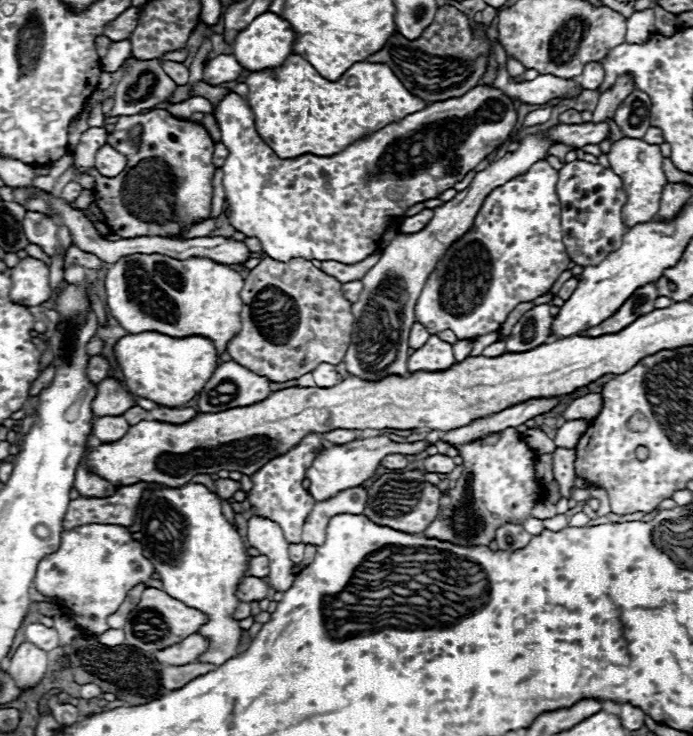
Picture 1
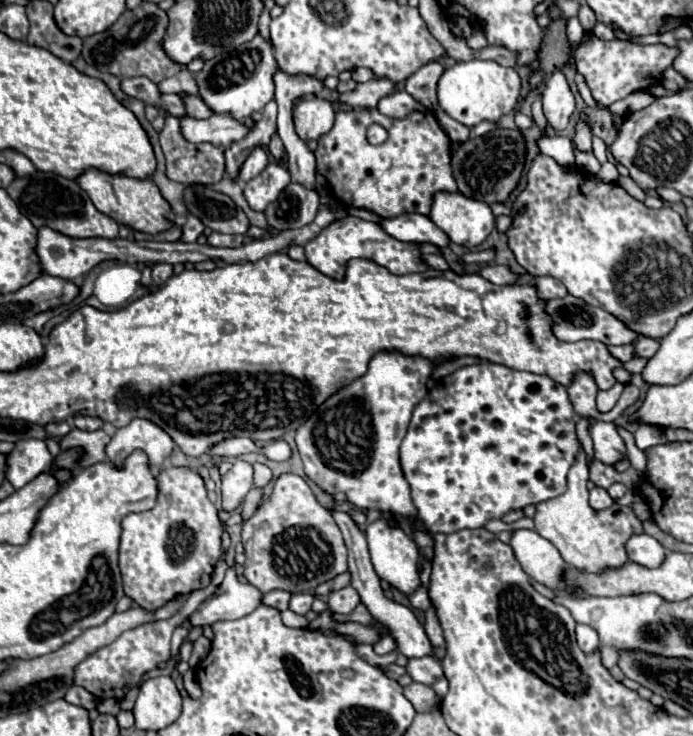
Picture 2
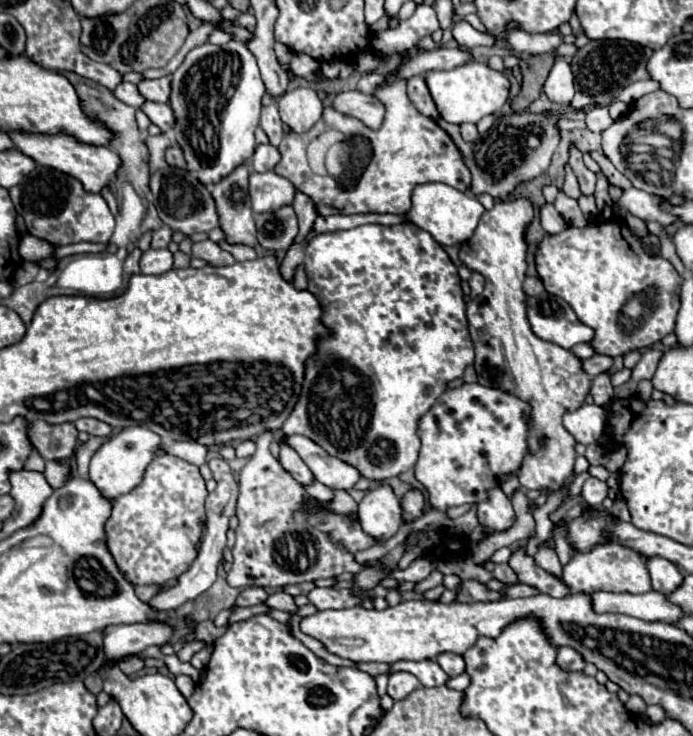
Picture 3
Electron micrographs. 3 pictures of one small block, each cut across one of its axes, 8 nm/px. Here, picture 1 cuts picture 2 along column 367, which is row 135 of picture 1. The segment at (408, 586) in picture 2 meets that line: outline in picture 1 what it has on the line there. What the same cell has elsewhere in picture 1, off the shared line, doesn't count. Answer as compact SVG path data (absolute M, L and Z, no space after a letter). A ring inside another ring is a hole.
M530 134L520 140L520 148L512 154L506 154L498 162L488 164L484 170L476 174L472 184L458 192L450 202L444 206L434 208L434 216L424 226L424 230L416 234L398 234L382 252L378 264L362 278L364 290L360 294L360 300L352 304L352 314L358 318L352 328L352 344L346 350L344 364L350 376L364 378L368 382L376 382L386 376L408 376L408 356L410 356L410 346L408 346L408 334L412 324L416 322L414 318L414 306L416 300L424 288L424 282L428 274L436 268L436 262L446 254L448 246L456 242L456 238L464 236L470 228L472 222L484 202L484 198L510 178L526 172L534 162L546 158L546 150L552 142L542 140L540 134Z

